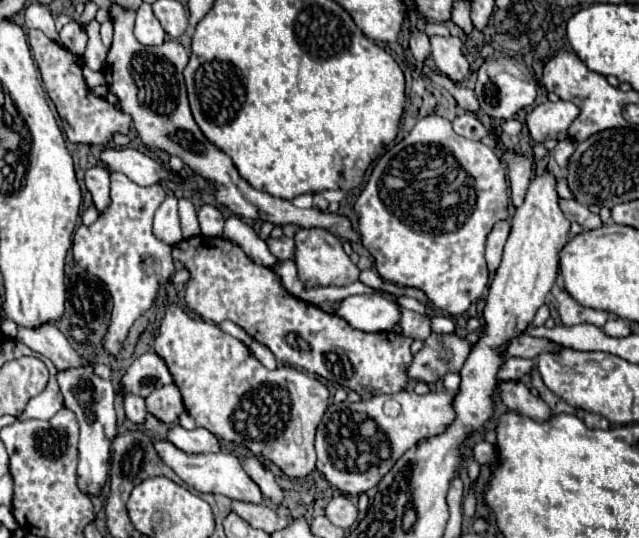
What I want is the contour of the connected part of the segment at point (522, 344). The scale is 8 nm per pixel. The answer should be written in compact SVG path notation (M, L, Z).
M520 335L516 341L510 341L506 355L508 357L524 357L524 359L536 359L540 353L560 353L562 345L544 339L544 337L532 337L532 335Z

